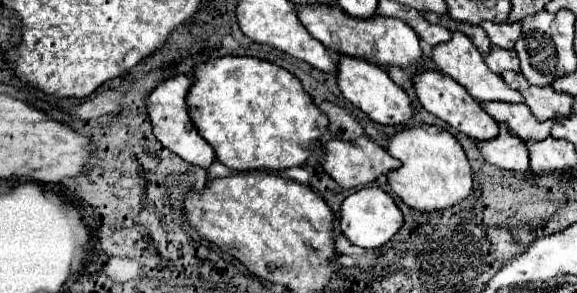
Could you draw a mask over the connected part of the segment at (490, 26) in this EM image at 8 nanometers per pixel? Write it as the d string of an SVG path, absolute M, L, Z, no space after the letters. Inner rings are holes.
M483 22L481 28L487 32L491 44L499 46L499 48L513 48L519 34L521 34L521 24L519 22L503 22L503 24L495 24L495 22Z

